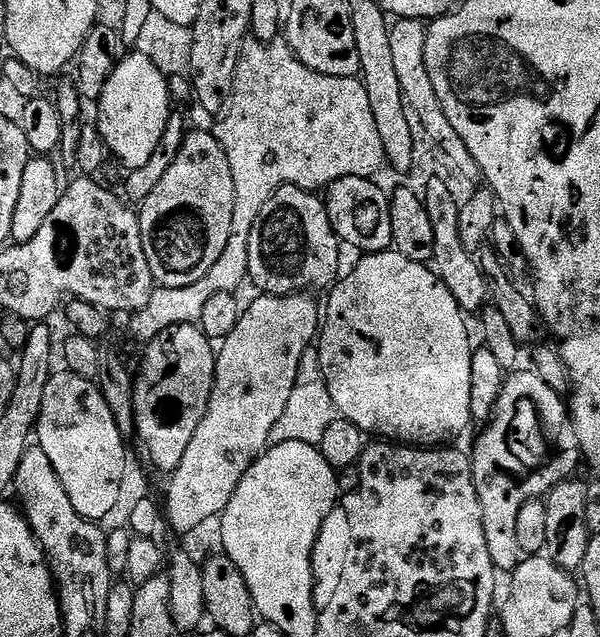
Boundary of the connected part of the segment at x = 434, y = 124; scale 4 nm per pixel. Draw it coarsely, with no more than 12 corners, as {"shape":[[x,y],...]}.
{"shape":[[424,20],[392,22],[399,87],[416,124],[469,181],[482,180],[427,75]]}

